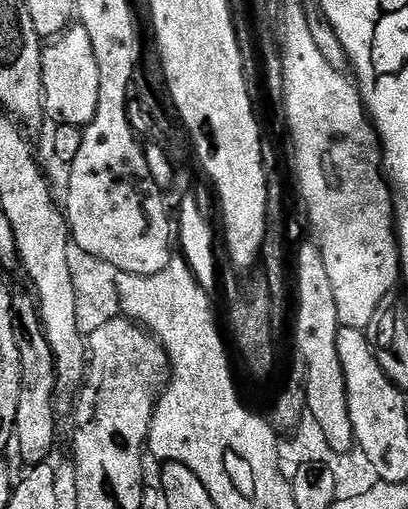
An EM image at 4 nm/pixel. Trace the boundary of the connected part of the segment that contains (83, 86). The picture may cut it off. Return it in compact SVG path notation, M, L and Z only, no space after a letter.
M73 23L70 24L57 38L59 38L58 41L53 41L50 45L48 42L41 51L41 74L43 75L43 91L45 92L44 116L57 122L58 125L88 127L88 125L95 119L95 111L99 107L99 67L97 66L97 60L95 59L95 51L93 50L93 44L91 43L91 35L87 35L84 25Z

